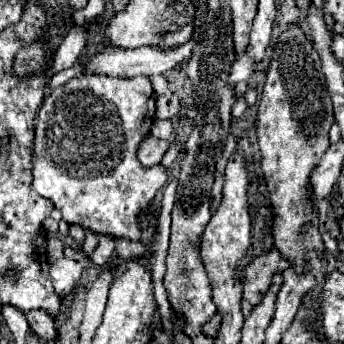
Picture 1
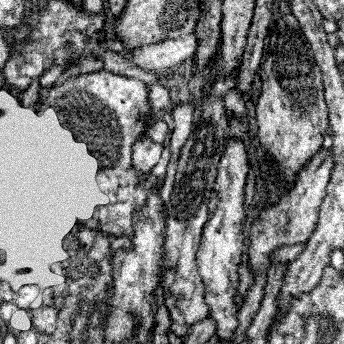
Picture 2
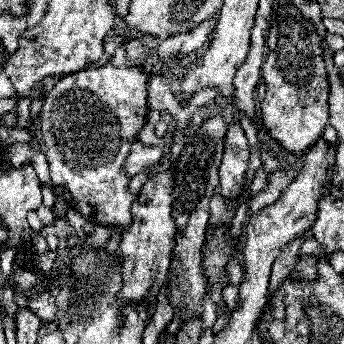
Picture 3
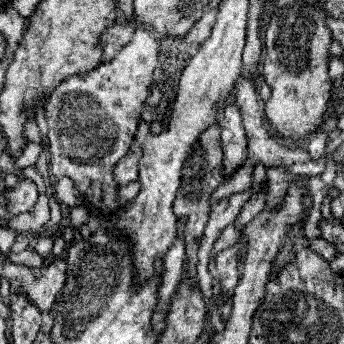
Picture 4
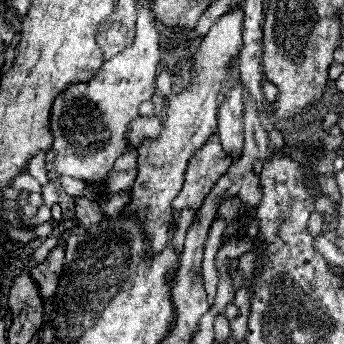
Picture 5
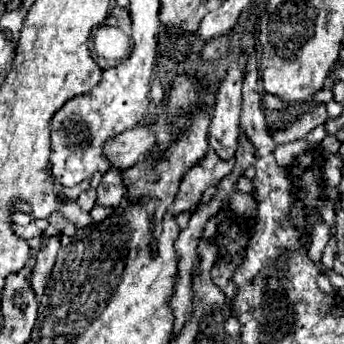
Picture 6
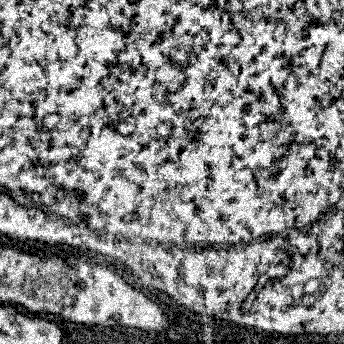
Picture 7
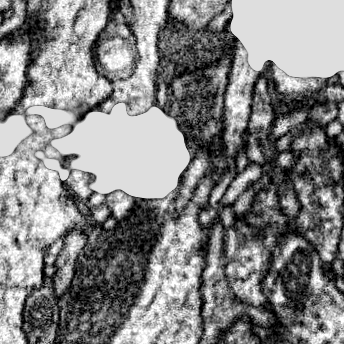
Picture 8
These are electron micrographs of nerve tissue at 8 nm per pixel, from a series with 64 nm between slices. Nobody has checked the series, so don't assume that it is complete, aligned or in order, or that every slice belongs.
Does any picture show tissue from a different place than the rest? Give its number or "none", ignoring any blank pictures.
7

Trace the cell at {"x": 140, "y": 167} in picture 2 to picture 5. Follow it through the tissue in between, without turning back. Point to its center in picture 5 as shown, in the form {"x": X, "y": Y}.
{"x": 123, "y": 175}

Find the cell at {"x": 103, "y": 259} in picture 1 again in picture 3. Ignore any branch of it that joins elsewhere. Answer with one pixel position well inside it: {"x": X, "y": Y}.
{"x": 101, "y": 235}

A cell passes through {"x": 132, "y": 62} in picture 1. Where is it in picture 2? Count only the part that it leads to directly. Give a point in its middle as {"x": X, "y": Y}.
{"x": 161, "y": 56}

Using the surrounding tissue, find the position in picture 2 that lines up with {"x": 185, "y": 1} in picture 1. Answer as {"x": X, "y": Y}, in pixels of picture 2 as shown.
{"x": 182, "y": 3}

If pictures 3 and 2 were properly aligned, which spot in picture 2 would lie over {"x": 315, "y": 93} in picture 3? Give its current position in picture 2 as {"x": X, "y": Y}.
{"x": 312, "y": 94}

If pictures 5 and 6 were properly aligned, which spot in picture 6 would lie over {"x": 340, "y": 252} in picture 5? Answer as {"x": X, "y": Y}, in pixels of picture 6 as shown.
{"x": 332, "y": 268}

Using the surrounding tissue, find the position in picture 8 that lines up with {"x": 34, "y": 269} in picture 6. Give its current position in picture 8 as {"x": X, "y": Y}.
{"x": 54, "y": 286}

